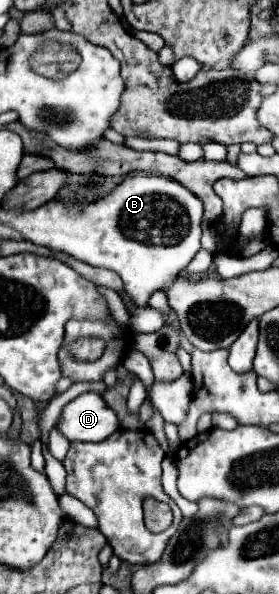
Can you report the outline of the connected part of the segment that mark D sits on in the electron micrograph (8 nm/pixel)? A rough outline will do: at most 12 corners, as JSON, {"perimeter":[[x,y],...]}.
{"perimeter":[[98,392],[64,406],[58,428],[68,440],[102,442],[120,424]]}

